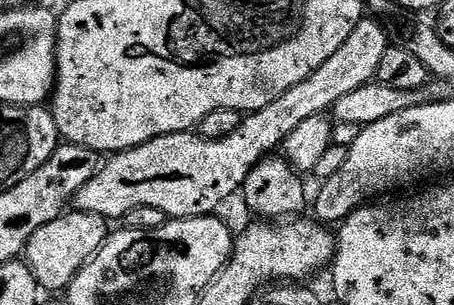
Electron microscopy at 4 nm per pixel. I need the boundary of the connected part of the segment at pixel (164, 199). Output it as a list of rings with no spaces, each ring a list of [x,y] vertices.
[[[365,19],[354,27],[350,39],[318,67],[302,83],[290,87],[286,95],[274,99],[266,107],[262,107],[257,113],[247,114],[241,120],[236,131],[228,137],[222,137],[219,141],[207,141],[192,131],[182,133],[167,133],[165,137],[156,137],[145,145],[139,145],[133,149],[126,149],[122,153],[109,156],[101,164],[98,175],[86,183],[76,192],[74,205],[81,213],[93,213],[99,217],[109,219],[127,218],[130,211],[135,209],[157,209],[162,211],[170,219],[182,217],[207,217],[217,212],[223,201],[228,201],[232,196],[239,194],[244,188],[244,180],[250,175],[250,171],[259,161],[265,157],[275,154],[285,144],[286,139],[298,127],[298,123],[317,115],[324,115],[329,112],[342,99],[342,95],[350,95],[350,91],[358,91],[358,87],[371,85],[376,81],[378,63],[382,63],[382,55],[390,48],[388,34],[385,33],[383,25],[375,19]]]

